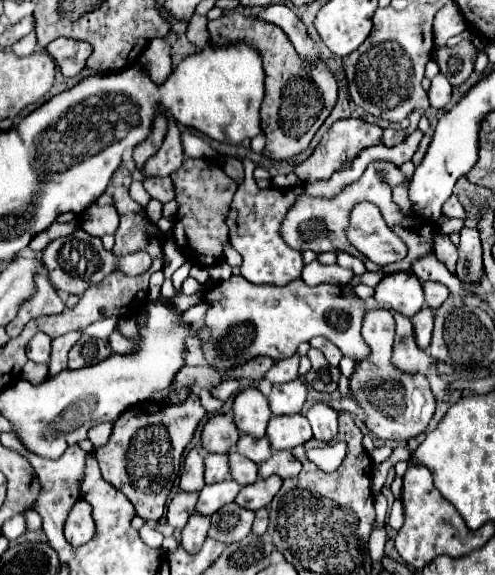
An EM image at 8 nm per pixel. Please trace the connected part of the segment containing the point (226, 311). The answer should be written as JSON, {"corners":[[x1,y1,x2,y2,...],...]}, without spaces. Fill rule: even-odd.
{"corners":[[232,275,228,281,218,281,204,291,204,299,212,303,204,325,210,329,210,339,202,341,204,357,220,371,248,361,258,355,268,355,274,361,292,357,300,343,320,335,332,341,344,357,366,361,366,341,362,339,362,319,366,307,378,307,370,297,360,301,350,285,316,285,308,287,294,279,284,287,256,285,244,277]]}

